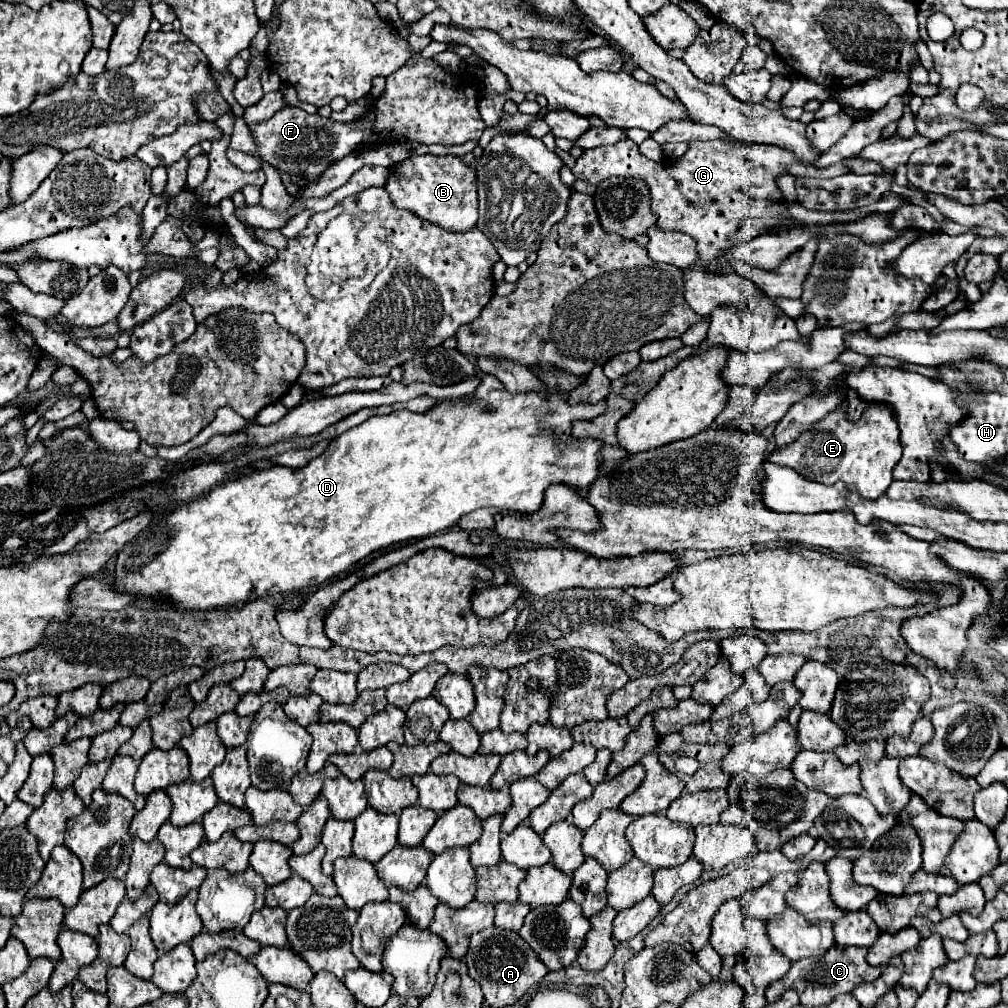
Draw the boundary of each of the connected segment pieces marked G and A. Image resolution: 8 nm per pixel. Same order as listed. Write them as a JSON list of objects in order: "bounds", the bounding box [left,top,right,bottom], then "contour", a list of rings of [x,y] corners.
[{"bounds":[572,139,798,263],"contour":[[[622,139],[610,147],[596,147],[584,151],[576,165],[572,167],[572,173],[580,181],[588,181],[592,185],[602,183],[608,177],[634,177],[646,183],[650,191],[650,209],[658,217],[656,225],[662,231],[682,231],[696,239],[698,255],[704,263],[710,263],[718,253],[728,249],[730,245],[736,245],[738,241],[746,241],[750,237],[756,237],[764,231],[764,227],[776,225],[782,217],[786,219],[788,209],[786,201],[776,197],[780,195],[778,177],[788,173],[788,167],[796,163],[798,157],[790,153],[788,149],[782,149],[778,145],[764,145],[764,143],[740,143],[740,141],[726,141],[726,139],[714,139],[714,141],[694,141],[690,143],[690,149],[674,159],[662,161],[650,161],[644,157],[638,149],[638,145],[632,139]]]},{"bounds":[464,927,546,1007],"contour":[[[488,927],[470,937],[470,949],[464,957],[470,977],[480,983],[484,991],[484,1003],[490,1007],[508,1007],[514,1005],[532,985],[536,985],[546,973],[546,965],[536,957],[536,953],[526,945],[526,941],[506,929]]]}]

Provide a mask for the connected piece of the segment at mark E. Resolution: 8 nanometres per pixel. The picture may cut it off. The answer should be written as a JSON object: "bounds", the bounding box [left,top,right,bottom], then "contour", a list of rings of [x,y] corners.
{"bounds":[768,403,902,499],"contour":[[[872,403],[856,423],[846,421],[842,409],[828,413],[810,431],[802,433],[798,441],[770,453],[768,457],[776,465],[790,465],[810,481],[820,481],[824,485],[844,481],[850,493],[874,499],[884,495],[892,483],[892,467],[902,457],[902,445],[892,411],[884,403]]]}

